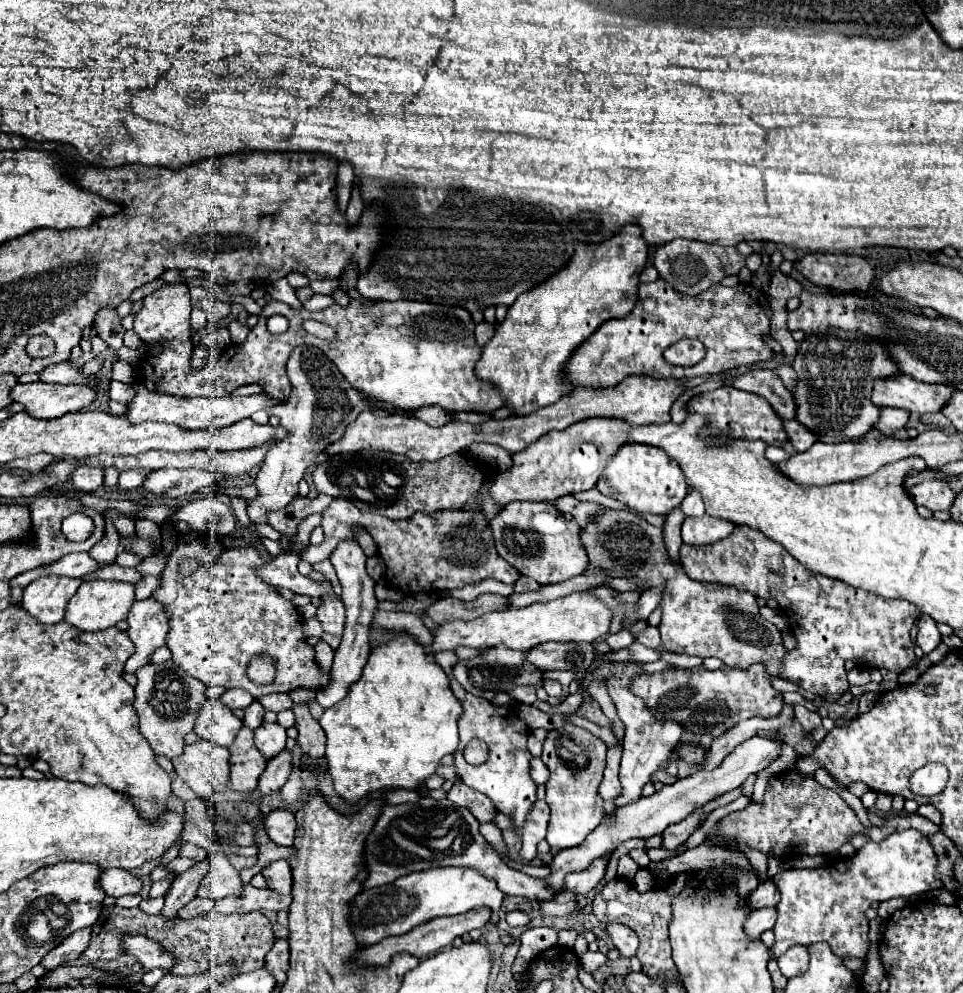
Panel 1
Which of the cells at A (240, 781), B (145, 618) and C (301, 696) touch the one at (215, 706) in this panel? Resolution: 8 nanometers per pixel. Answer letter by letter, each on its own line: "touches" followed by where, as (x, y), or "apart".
A: touches (235, 737)
B: apart
C: apart

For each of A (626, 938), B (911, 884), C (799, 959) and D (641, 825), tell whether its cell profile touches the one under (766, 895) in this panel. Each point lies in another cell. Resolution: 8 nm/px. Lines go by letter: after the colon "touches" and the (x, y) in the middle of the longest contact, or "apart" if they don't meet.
A: apart
B: touches (778, 891)
C: apart
D: apart

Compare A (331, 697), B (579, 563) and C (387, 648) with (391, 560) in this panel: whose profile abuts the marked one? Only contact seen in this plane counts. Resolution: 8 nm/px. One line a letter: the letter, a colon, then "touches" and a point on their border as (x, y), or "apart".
A: touches (337, 545)
B: touches (497, 551)
C: apart

